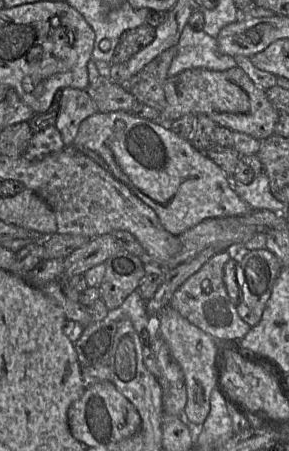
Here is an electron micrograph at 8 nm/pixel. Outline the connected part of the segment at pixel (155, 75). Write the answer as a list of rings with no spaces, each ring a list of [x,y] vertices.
[[[174,45],[160,53],[131,77],[126,87],[137,102],[162,113],[166,107],[164,83],[168,78],[168,70],[176,53],[177,46]]]

